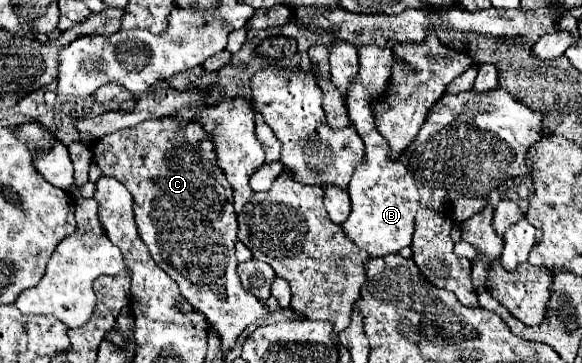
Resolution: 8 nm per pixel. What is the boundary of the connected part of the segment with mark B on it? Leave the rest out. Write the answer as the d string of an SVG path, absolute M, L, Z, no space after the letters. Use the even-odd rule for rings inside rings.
M374 45L360 47L358 55L360 55L360 73L358 79L350 85L346 107L352 125L366 143L366 151L364 151L364 159L356 165L354 175L348 183L352 211L350 217L342 223L342 229L344 235L360 249L368 251L368 255L386 257L390 253L398 253L402 247L408 247L412 243L416 213L420 209L442 213L442 197L450 201L462 195L488 199L488 195L508 177L528 175L530 169L526 165L526 151L530 145L534 145L536 139L546 135L546 131L540 125L540 115L534 115L528 107L522 107L510 93L502 91L500 87L488 93L468 91L458 95L442 95L442 99L438 99L438 103L434 103L434 107L428 111L428 117L422 129L418 131L418 135L414 137L414 141L394 159L388 141L382 139L382 135L374 125L374 103L382 99L382 95L388 91L392 67L398 59L394 57L392 49L380 49ZM362 65L372 65L372 67L362 71Z

